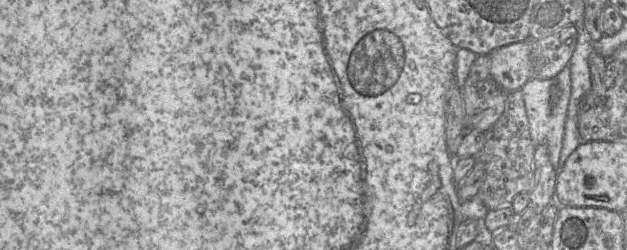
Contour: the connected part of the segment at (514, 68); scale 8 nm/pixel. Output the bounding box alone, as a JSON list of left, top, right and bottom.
[489,39,533,92]

